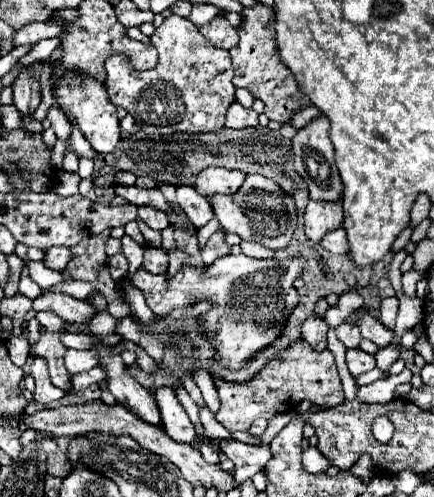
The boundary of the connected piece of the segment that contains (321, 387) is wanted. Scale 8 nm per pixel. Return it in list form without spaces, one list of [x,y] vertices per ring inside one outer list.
[[[302,339],[292,341],[290,347],[286,347],[272,361],[268,361],[268,365],[262,371],[258,371],[250,381],[236,383],[214,377],[214,385],[220,397],[220,411],[216,413],[216,421],[222,423],[230,433],[248,431],[258,417],[286,413],[304,399],[324,407],[336,407],[344,401],[342,383],[332,353],[328,349],[314,351]]]

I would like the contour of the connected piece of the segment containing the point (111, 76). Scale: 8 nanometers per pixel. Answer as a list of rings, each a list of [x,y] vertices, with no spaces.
[[[170,15],[168,19],[164,19],[164,23],[156,29],[156,33],[150,39],[158,49],[158,65],[152,71],[134,71],[126,63],[126,57],[122,55],[114,55],[106,61],[108,77],[104,87],[110,95],[110,101],[118,107],[124,107],[144,133],[156,133],[156,135],[168,135],[176,131],[208,133],[222,129],[226,107],[234,101],[234,91],[236,91],[236,87],[232,85],[234,67],[230,51],[210,45],[208,39],[198,31],[198,27],[180,15]]]

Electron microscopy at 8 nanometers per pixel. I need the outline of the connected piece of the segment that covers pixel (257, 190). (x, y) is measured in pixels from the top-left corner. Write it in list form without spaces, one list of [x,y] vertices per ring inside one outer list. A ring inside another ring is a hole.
[[[246,175],[244,185],[234,195],[210,195],[210,205],[224,231],[236,233],[240,239],[260,243],[268,249],[286,247],[296,229],[294,201],[264,175]]]

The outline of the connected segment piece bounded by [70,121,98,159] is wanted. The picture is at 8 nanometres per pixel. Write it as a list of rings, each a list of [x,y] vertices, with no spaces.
[[[70,121],[70,129],[72,129],[72,133],[70,133],[70,147],[74,149],[74,153],[78,155],[78,157],[88,157],[88,159],[96,159],[96,151],[94,151],[94,147],[90,145],[90,141],[80,133],[80,129],[74,125],[74,121]]]

